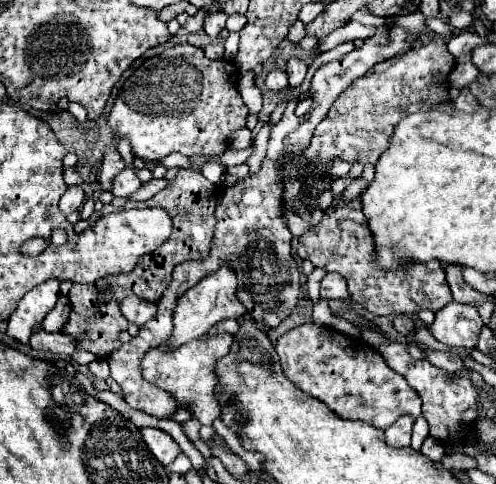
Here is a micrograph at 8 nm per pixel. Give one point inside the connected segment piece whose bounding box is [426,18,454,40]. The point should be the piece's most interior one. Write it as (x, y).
(438, 25)

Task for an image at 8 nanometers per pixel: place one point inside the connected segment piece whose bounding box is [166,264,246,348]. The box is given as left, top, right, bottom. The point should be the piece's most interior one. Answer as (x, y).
(214, 299)

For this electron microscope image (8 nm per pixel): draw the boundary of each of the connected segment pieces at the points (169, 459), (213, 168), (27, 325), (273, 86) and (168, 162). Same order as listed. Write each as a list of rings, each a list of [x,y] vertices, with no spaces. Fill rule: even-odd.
[[[140,428],[142,432],[142,438],[144,442],[148,444],[148,448],[152,450],[152,454],[158,458],[160,464],[168,466],[174,462],[174,458],[182,452],[180,446],[176,444],[176,440],[166,434],[164,430],[158,430],[158,428]]]
[[[208,162],[208,164],[204,164],[202,168],[200,168],[200,174],[206,178],[206,180],[210,180],[212,184],[220,184],[220,176],[226,172],[226,168],[222,166],[222,164],[218,164],[218,162]]]
[[[46,280],[32,288],[18,304],[8,320],[6,334],[22,344],[28,344],[32,330],[44,320],[44,316],[54,308],[58,300],[58,282]]]
[[[272,70],[265,79],[265,84],[268,89],[272,90],[272,92],[280,92],[280,90],[284,90],[288,83],[288,76],[283,70]]]
[[[176,152],[164,157],[159,163],[167,169],[174,167],[178,167],[180,169],[193,169],[188,157]]]

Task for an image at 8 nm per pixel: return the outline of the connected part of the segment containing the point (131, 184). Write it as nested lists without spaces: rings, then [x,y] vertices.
[[[124,168],[120,174],[116,174],[116,178],[112,182],[112,194],[114,196],[130,196],[140,186],[142,186],[142,182],[136,178],[134,170],[132,168]]]

